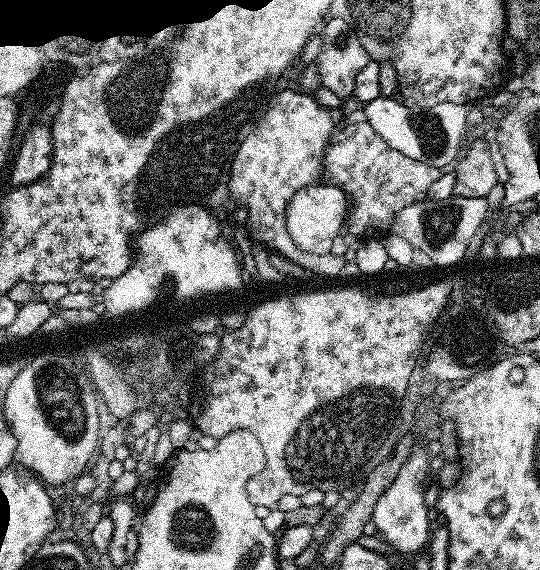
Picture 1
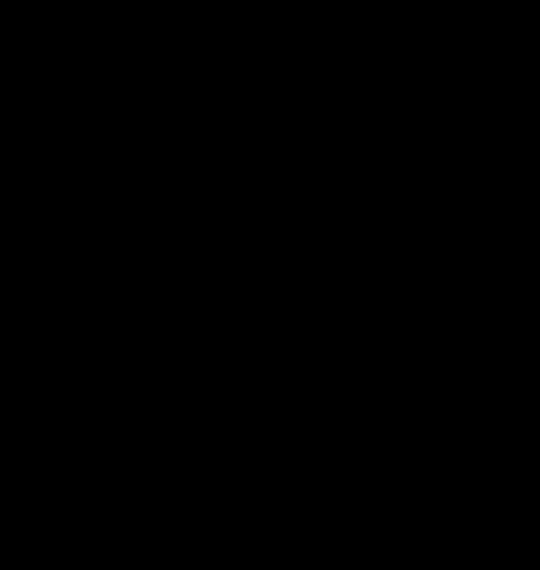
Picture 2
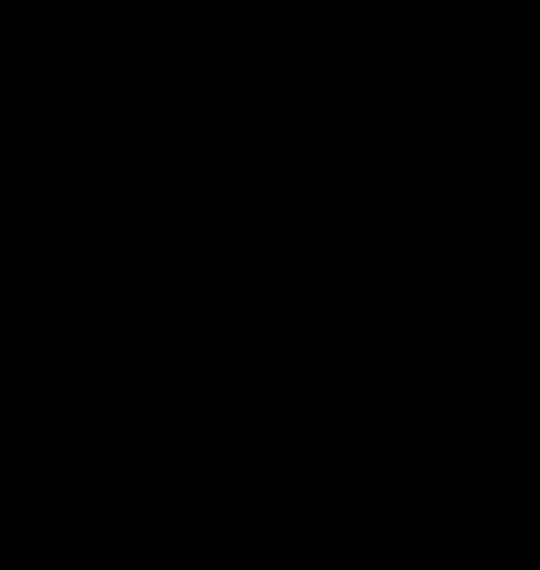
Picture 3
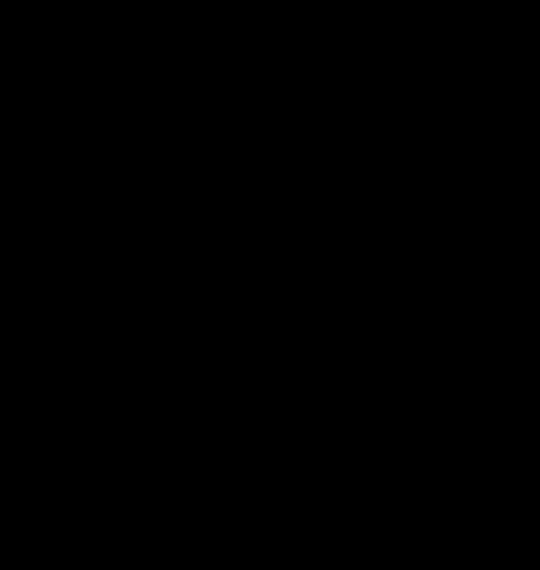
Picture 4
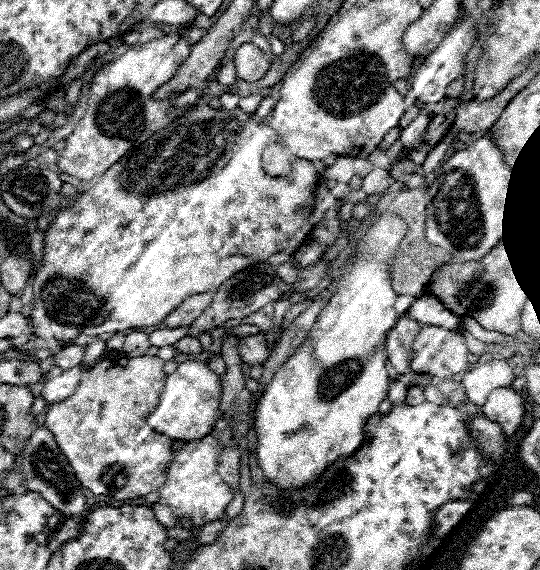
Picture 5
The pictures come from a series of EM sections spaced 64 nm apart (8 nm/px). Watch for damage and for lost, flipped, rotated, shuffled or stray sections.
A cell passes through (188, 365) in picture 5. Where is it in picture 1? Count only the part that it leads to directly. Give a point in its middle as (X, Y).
(313, 214)

